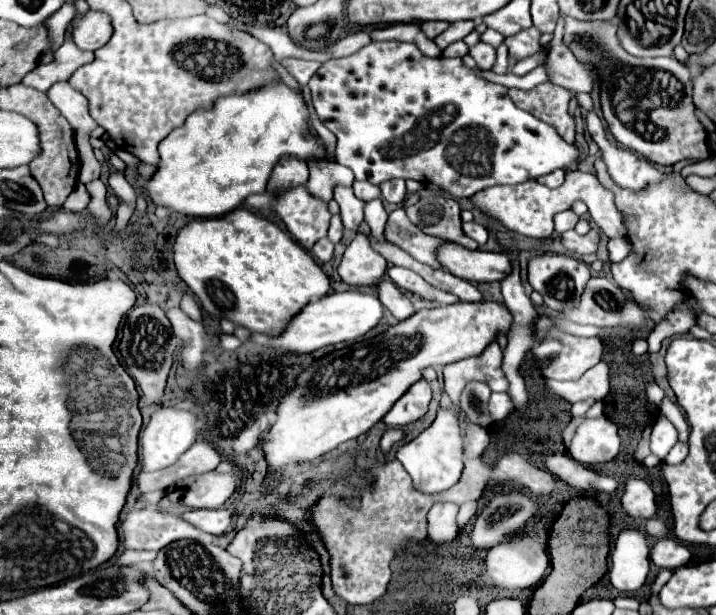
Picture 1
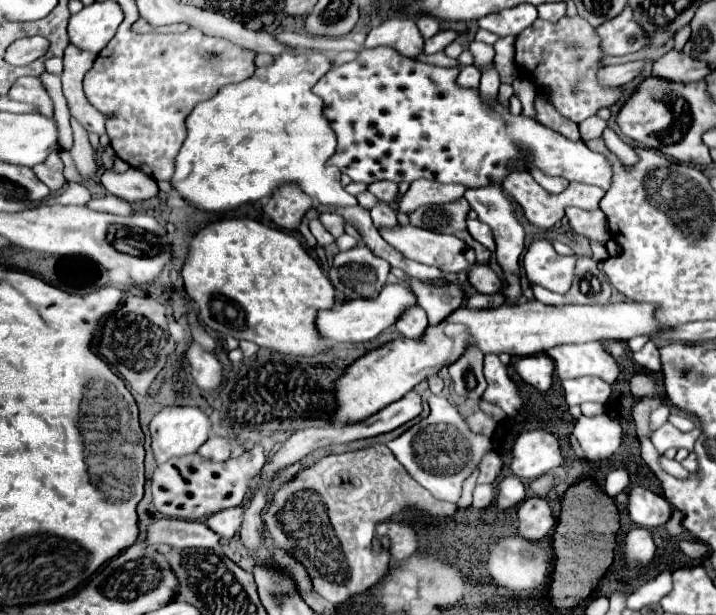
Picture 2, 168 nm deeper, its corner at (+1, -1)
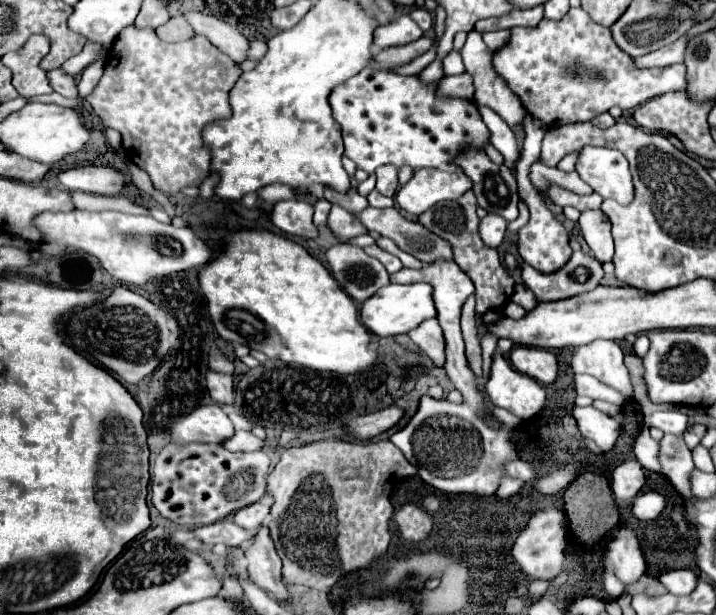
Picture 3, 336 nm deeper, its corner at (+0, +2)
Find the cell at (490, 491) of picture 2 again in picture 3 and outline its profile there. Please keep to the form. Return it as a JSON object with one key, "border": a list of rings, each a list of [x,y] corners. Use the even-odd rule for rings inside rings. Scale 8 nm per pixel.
{"border":[[[502,478],[502,482],[500,482],[500,486],[498,486],[498,490],[496,490],[496,496],[498,498],[510,498],[512,494],[516,494],[520,488],[522,488],[522,480],[518,480],[518,478]]]}

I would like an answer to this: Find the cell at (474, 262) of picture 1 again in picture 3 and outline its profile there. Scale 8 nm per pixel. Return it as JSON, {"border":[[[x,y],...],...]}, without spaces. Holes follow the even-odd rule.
{"border":[[[366,208],[362,214],[358,214],[358,220],[372,232],[378,232],[380,236],[386,236],[398,244],[400,250],[412,254],[424,264],[436,262],[436,260],[454,260],[452,246],[424,228],[420,222],[406,220],[398,212],[398,208]]]}

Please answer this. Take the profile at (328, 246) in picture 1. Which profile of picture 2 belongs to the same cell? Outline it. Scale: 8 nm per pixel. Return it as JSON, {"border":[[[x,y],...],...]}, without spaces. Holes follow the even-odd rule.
{"border":[[[313,217],[311,221],[309,221],[309,229],[311,229],[311,233],[313,233],[313,237],[317,239],[317,243],[323,247],[323,245],[329,245],[329,243],[333,243],[335,239],[331,237],[331,233],[321,225],[321,221],[319,221],[319,217]]]}

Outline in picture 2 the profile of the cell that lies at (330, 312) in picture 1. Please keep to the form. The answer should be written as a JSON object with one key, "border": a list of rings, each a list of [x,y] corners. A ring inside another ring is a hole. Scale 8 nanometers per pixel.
{"border":[[[401,281],[387,283],[385,289],[375,299],[355,299],[347,301],[343,305],[337,305],[331,311],[321,311],[317,317],[317,329],[323,339],[329,339],[333,343],[363,343],[375,339],[379,333],[383,333],[387,327],[395,325],[395,321],[405,313],[405,309],[417,305],[417,297],[409,287],[405,287]]]}

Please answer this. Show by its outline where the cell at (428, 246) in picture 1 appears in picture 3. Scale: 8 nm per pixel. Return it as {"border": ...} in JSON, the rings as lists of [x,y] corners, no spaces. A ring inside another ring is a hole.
{"border":[[[372,190],[372,192],[370,192],[368,202],[370,202],[370,206],[374,206],[374,208],[390,208],[390,206],[394,206],[394,200],[388,198],[388,196],[382,196],[378,190]]]}

